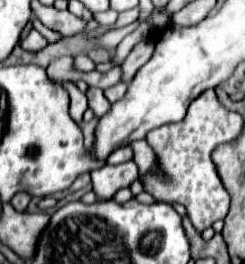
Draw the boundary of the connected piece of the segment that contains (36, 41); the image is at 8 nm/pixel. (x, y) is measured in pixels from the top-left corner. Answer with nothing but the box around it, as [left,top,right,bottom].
[22,28,48,52]

